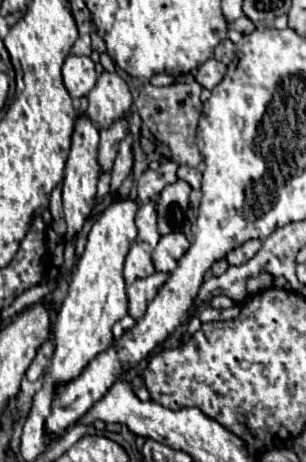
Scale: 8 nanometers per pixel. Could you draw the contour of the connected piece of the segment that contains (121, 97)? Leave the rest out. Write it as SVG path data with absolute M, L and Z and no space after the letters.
M103 72L87 98L87 114L97 124L97 128L107 128L131 106L131 92L127 88L127 82L117 72Z

